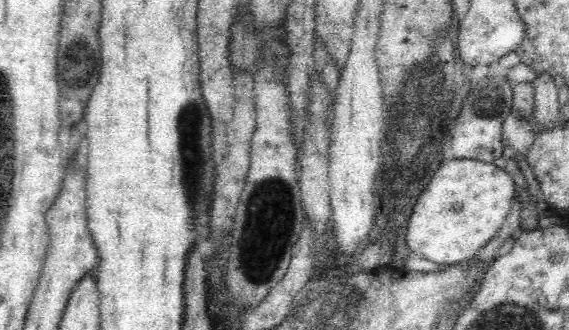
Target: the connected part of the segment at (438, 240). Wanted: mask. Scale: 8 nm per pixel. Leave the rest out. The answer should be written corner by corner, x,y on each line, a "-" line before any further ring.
446,157
412,208
405,236
411,252
436,264
468,261
500,230
514,200
515,183
505,169
474,159

